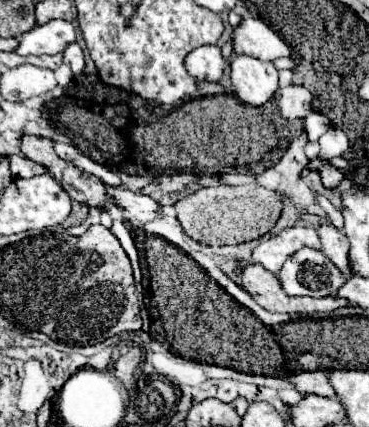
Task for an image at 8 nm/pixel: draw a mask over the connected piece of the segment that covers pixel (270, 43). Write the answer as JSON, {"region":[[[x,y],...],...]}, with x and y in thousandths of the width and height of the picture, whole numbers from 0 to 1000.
{"region":[[[664,37],[653,47],[626,80],[626,98],[637,126],[675,126],[707,141],[745,141],[789,126],[789,112],[762,94],[762,84],[686,37]]]}

